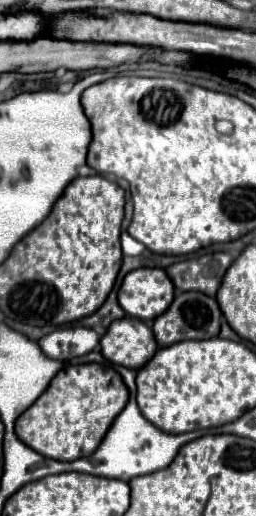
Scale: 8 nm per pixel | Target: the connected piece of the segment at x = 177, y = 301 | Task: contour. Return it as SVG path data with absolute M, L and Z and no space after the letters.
M188 291L188 293L176 293L172 305L168 307L166 313L154 319L152 329L156 335L156 341L160 347L174 345L178 341L186 339L210 339L220 333L220 317L222 311L218 307L218 301L214 297L208 297L198 291Z

